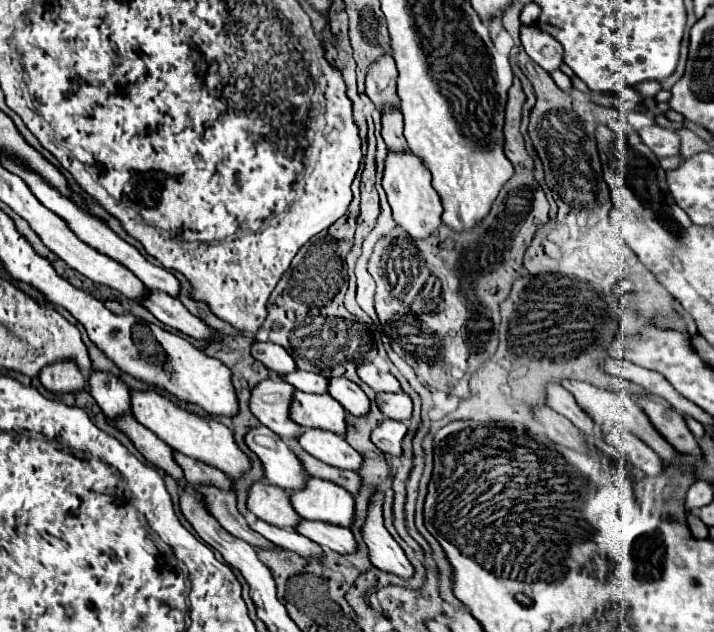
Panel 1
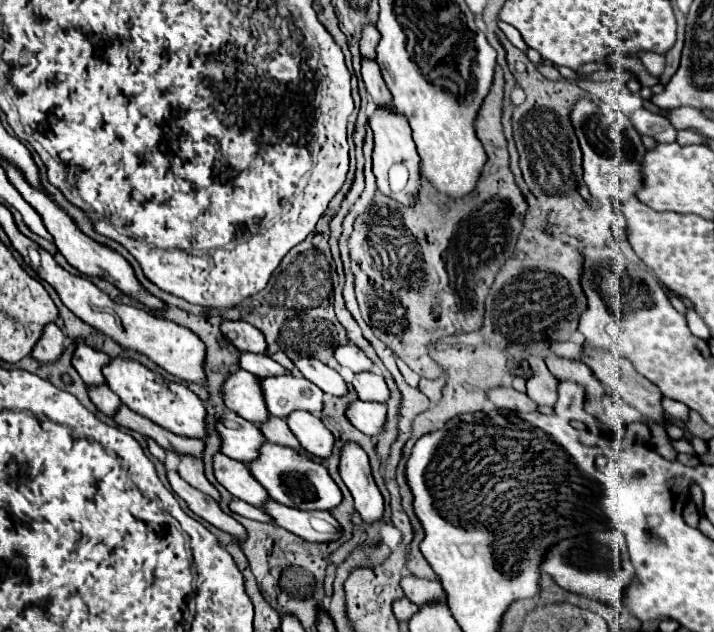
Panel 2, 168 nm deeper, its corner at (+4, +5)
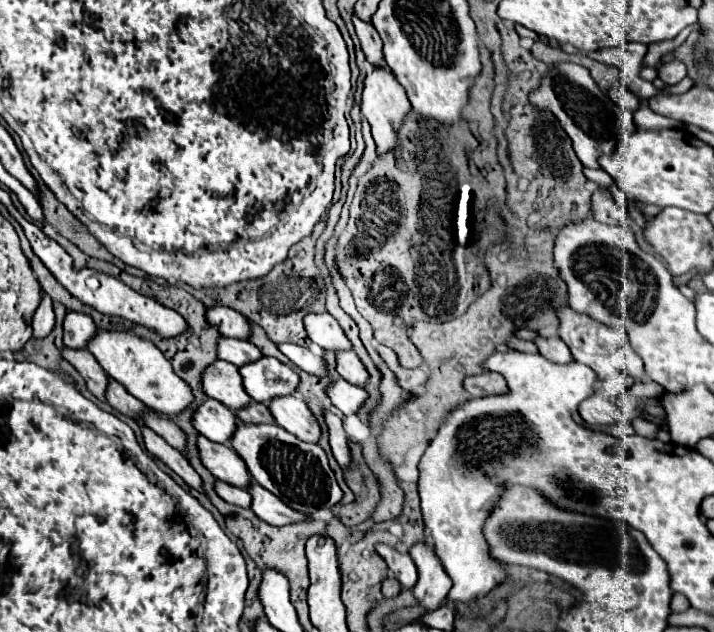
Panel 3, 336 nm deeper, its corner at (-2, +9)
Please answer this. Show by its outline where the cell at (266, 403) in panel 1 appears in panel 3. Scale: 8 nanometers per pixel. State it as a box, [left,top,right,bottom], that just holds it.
[202,361,254,411]

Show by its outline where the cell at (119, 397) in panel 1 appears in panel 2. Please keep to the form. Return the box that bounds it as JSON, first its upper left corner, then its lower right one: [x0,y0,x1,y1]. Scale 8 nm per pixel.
[72,339,110,385]

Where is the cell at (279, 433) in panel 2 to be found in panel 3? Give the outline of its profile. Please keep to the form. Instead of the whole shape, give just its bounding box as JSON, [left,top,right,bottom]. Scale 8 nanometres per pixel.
[236,403,276,423]

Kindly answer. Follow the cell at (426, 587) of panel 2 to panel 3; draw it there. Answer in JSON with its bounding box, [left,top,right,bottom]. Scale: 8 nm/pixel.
[376,545,418,589]

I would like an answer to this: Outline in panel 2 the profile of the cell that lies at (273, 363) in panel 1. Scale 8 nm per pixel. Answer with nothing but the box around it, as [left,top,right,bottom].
[220,321,266,353]

